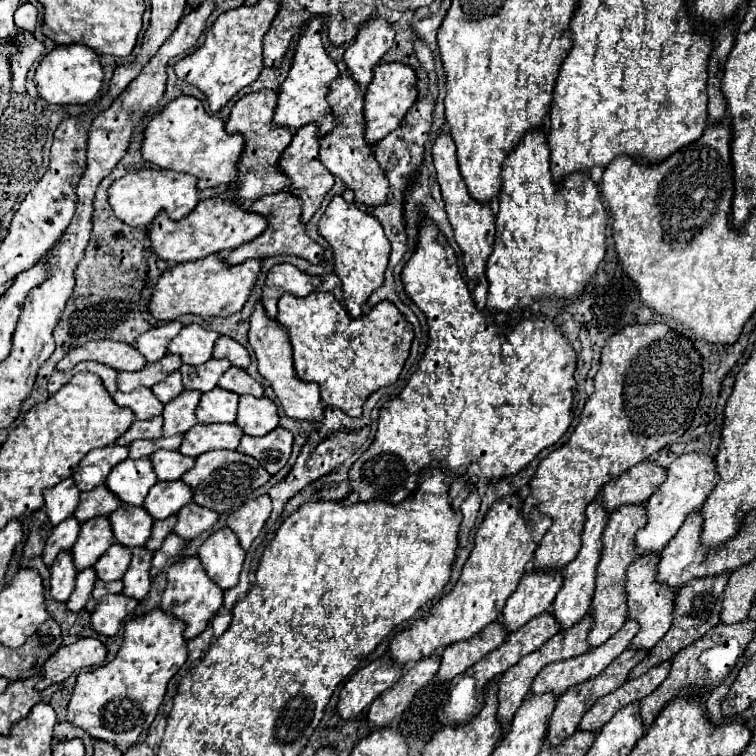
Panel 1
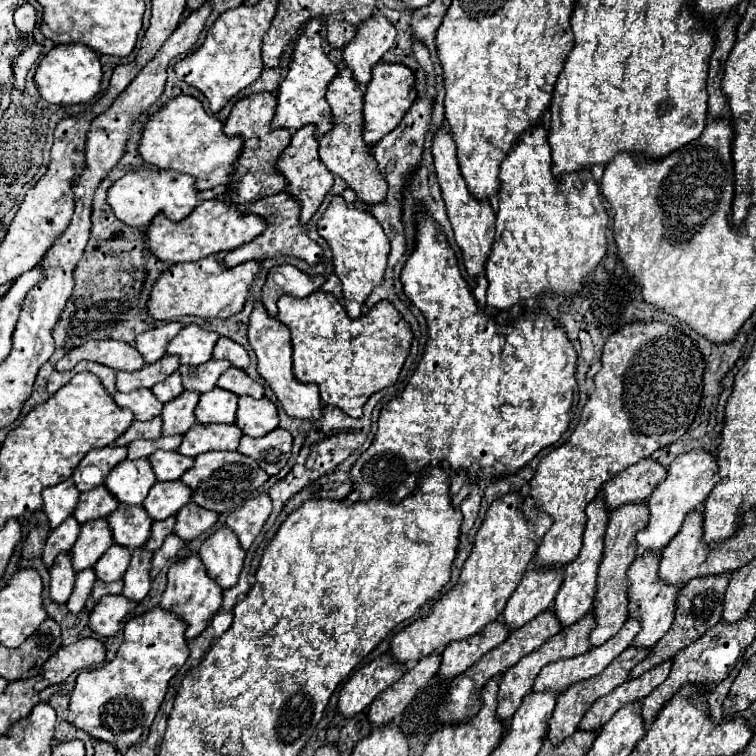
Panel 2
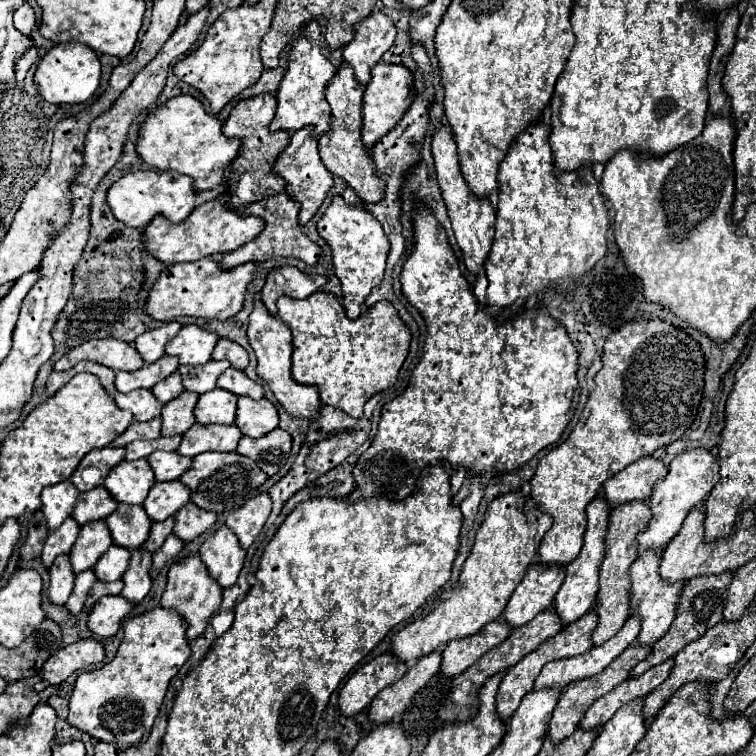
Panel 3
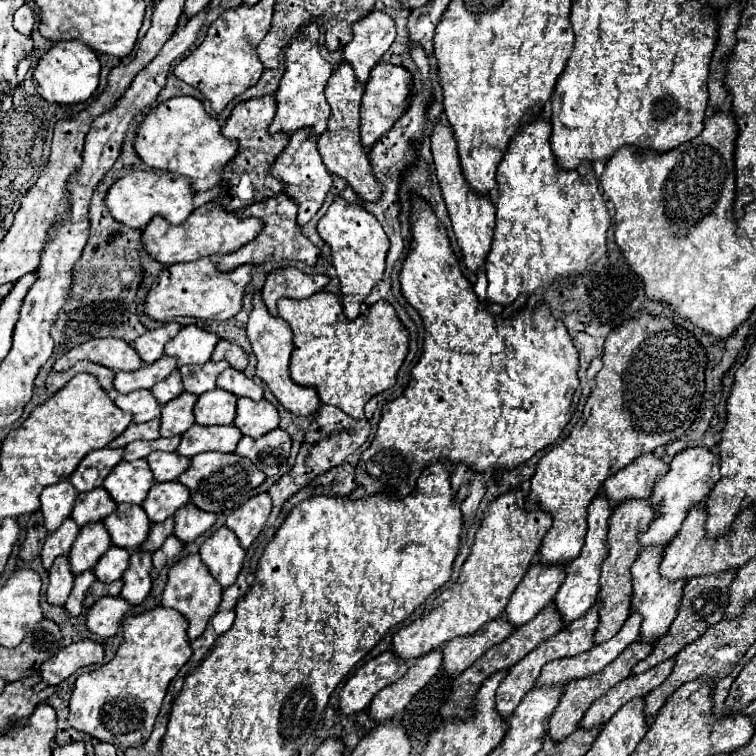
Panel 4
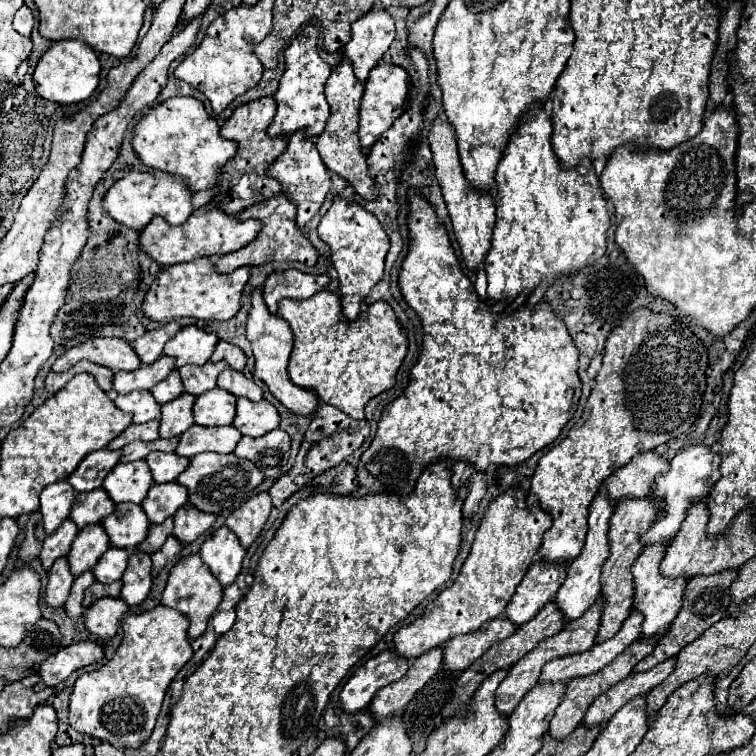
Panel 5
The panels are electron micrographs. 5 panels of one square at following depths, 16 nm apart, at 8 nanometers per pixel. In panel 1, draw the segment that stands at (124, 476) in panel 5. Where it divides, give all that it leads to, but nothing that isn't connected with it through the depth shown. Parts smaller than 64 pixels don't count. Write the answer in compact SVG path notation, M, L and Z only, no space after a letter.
M138 458L138 460L124 460L112 468L106 478L106 486L126 504L142 506L148 490L158 482L156 472L152 472L152 460Z

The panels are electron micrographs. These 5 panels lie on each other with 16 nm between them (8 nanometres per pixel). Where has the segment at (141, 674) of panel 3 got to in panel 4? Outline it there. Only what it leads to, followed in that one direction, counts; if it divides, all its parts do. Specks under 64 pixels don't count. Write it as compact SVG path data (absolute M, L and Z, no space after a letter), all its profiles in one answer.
M156 606L138 616L128 616L122 622L124 640L116 656L102 668L76 678L68 714L72 728L122 750L146 742L170 680L192 656L186 628L188 622L184 616L162 606Z

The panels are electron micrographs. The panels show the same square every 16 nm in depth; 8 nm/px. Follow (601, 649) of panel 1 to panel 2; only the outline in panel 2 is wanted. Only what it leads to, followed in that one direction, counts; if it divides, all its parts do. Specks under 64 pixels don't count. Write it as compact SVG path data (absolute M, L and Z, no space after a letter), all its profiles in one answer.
M628 618L626 624L622 626L622 630L620 630L616 636L612 636L608 642L604 642L602 646L590 648L586 654L580 654L580 656L574 656L574 658L568 658L568 660L558 660L558 662L554 662L554 664L544 666L544 668L540 670L540 674L538 674L538 678L534 680L532 692L548 692L548 690L554 690L554 692L562 694L562 692L566 692L566 688L570 688L572 684L584 682L584 680L592 678L592 676L598 676L616 656L620 656L620 654L632 644L632 640L634 640L634 636L638 634L638 630L640 630L638 620Z

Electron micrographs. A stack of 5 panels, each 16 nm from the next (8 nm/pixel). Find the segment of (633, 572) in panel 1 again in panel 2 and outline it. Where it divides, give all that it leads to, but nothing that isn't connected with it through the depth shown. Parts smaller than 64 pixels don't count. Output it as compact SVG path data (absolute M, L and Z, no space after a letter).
M660 554L638 556L628 568L628 616L640 622L640 632L632 642L632 646L636 648L652 648L668 632L674 620L676 596L680 592L680 586L668 586L666 582L658 580L658 562L660 562L658 556Z

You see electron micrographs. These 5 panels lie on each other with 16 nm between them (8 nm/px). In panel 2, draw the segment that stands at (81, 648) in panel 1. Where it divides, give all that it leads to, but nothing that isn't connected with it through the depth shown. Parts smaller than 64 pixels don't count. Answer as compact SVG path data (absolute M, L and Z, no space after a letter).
M82 638L70 646L60 648L44 664L44 678L52 684L64 682L72 672L102 664L106 658L106 648L96 638Z

